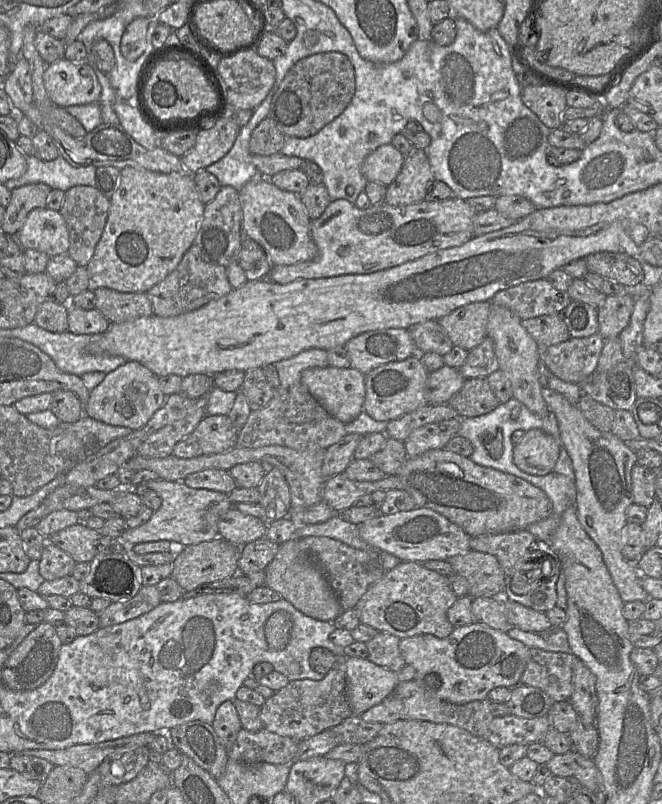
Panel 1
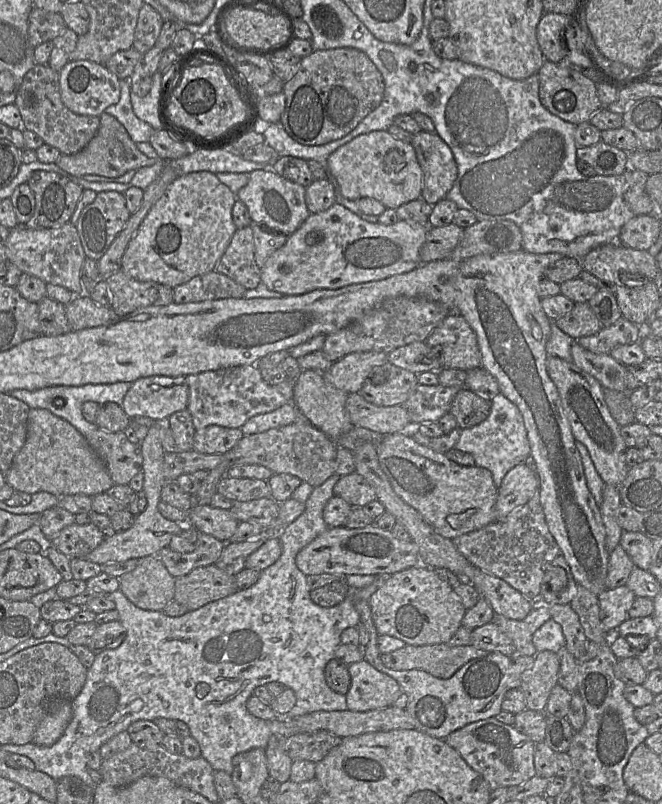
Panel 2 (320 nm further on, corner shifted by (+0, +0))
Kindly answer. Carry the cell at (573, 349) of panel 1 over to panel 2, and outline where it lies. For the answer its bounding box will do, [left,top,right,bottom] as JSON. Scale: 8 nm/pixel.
[578,317,643,354]

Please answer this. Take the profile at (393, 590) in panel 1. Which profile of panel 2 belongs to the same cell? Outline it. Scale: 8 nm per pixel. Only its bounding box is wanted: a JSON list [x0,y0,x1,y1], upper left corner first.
[370,565,466,645]

